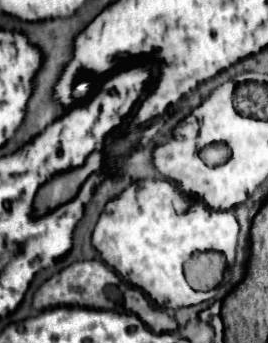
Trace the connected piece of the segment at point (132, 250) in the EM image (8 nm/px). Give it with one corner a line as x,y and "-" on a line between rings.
145,179
131,183
125,191
121,191
117,197
107,201
105,209
99,215
99,221
93,229
91,235
91,245
99,251
101,259
125,277
131,285
137,285
137,289
145,289
149,293
149,299
159,307
159,309
179,309
179,307
189,307
197,305
205,299
211,299
215,295
193,291
185,277
183,277
183,261
191,257
195,251
221,251
227,261
235,259
235,245
237,245
237,235
239,235
239,223
231,211
211,211
209,207
201,205
199,201
189,203
185,209
179,209
179,205
185,201
181,191
173,187
171,181
167,179

